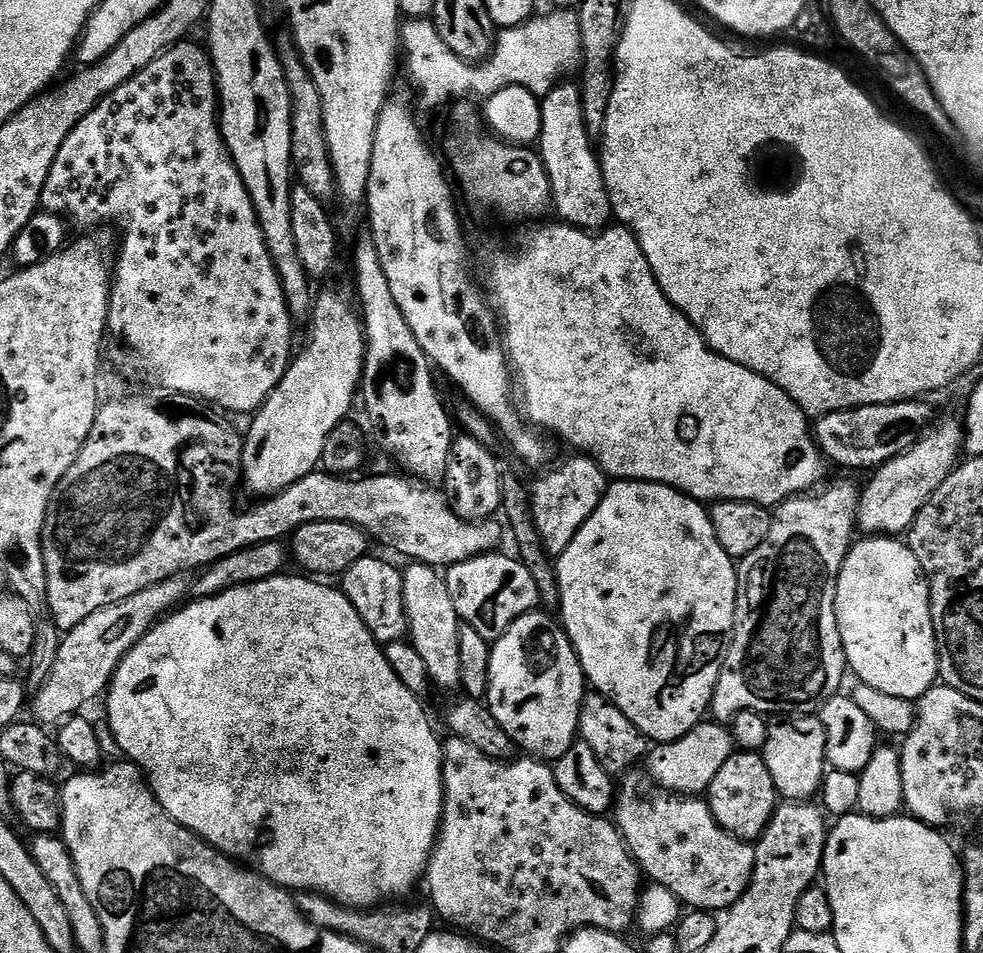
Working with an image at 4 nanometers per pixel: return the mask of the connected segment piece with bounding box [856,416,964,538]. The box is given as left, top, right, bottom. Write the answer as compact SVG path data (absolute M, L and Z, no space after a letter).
M944 416L933 419L932 423L921 432L919 438L902 454L887 460L871 473L872 481L863 485L860 493L860 505L856 511L857 529L865 537L899 537L912 527L918 510L946 482L949 474L958 467L962 460L964 426L959 419Z

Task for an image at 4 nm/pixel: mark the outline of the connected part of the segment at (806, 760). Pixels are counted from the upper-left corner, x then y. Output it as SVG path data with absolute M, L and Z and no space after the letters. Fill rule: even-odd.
M784 714L768 720L768 737L763 753L766 770L774 778L777 797L788 802L808 802L819 793L828 764L826 734L816 714Z

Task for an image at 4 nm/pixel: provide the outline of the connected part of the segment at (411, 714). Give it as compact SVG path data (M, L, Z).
M304 574L288 575L271 576L257 584L244 584L216 596L193 599L193 604L185 603L161 620L125 654L124 661L116 668L106 693L106 719L123 755L144 773L166 814L219 852L251 866L271 884L285 890L319 892L345 908L357 910L403 901L400 899L410 895L419 880L421 883L436 837L440 835L440 820L444 817L441 737L436 737L420 705L421 697L410 694L398 682L398 674L390 670L383 647L366 630L362 618L358 618L358 610L354 610L343 591L339 587L327 588L324 585L327 583Z

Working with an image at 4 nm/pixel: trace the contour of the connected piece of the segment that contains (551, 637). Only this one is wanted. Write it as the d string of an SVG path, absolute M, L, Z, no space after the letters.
M533 610L518 618L491 645L486 703L494 718L498 718L498 726L506 730L513 745L519 751L520 748L524 751L521 753L537 760L555 762L562 758L562 754L566 754L566 750L570 750L572 744L577 743L586 681L578 654L568 641L568 633L555 619L552 621L546 613L540 611Z

